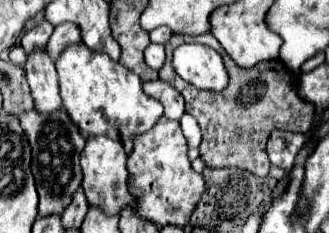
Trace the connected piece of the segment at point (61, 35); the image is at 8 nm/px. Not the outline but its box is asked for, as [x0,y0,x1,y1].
[47,24,81,60]

